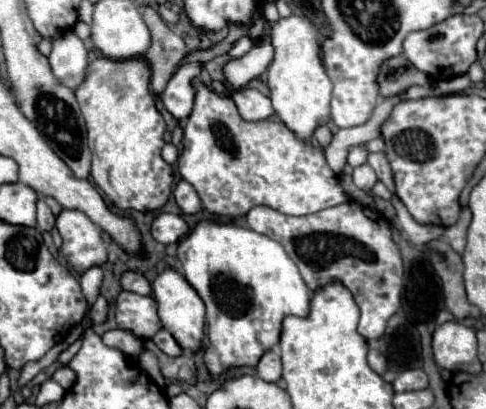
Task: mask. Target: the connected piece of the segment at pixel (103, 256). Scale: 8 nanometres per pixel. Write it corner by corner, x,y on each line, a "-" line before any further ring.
63,209
57,215
55,227
63,237
61,253
77,273
107,261
107,247
103,243
101,229
85,213

